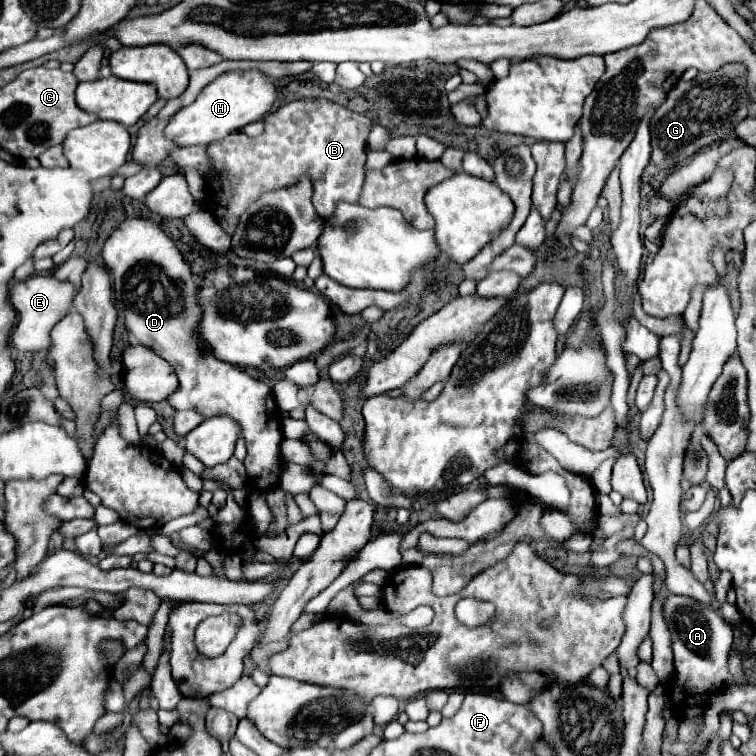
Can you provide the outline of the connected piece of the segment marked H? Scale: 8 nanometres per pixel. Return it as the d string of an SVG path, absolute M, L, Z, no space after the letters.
M245 69L245 71L227 71L215 77L209 85L203 87L203 91L197 95L197 99L173 115L171 123L167 125L165 133L169 139L185 145L209 145L211 141L223 139L229 133L241 131L245 125L255 123L263 119L263 115L271 109L271 105L277 99L277 87L259 69Z

